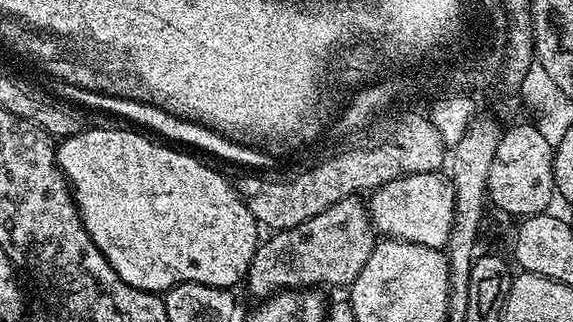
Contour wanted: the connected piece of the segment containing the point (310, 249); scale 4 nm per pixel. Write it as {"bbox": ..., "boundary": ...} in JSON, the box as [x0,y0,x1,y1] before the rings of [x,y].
{"bbox":[246,195,377,298],"boundary":[[[359,195],[347,196],[334,206],[326,206],[322,214],[306,218],[298,226],[273,231],[268,241],[257,247],[248,267],[246,285],[256,298],[267,298],[277,292],[297,288],[316,288],[329,284],[332,288],[351,286],[362,274],[366,258],[376,249],[377,233],[369,219],[369,210]]]}

